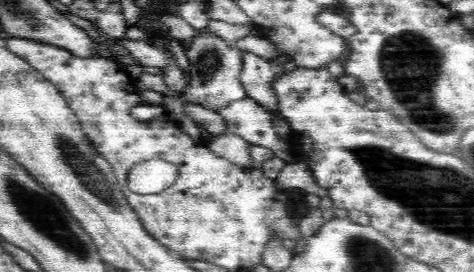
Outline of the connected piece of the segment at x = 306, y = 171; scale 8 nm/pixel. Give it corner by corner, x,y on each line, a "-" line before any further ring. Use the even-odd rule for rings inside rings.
303,159
295,163
287,163
281,169
275,181
281,183
282,187
286,187
286,189
302,189
308,194
318,195
326,202
328,201
328,191
317,185
314,175

